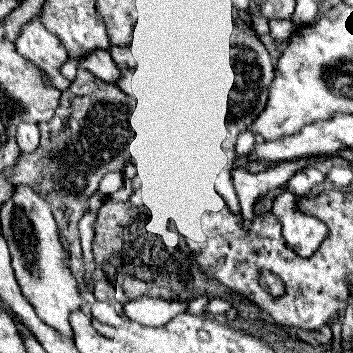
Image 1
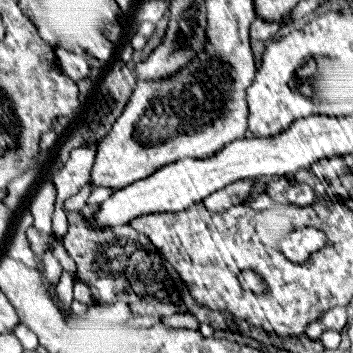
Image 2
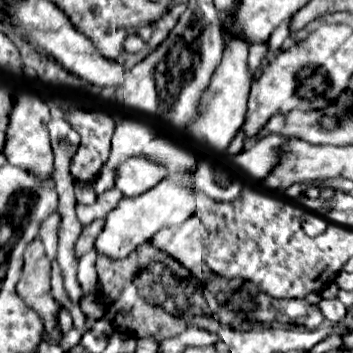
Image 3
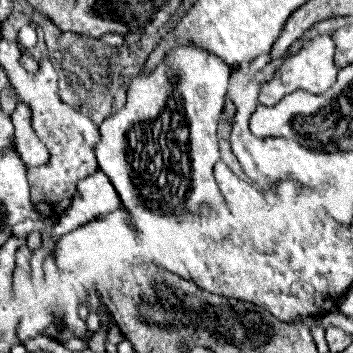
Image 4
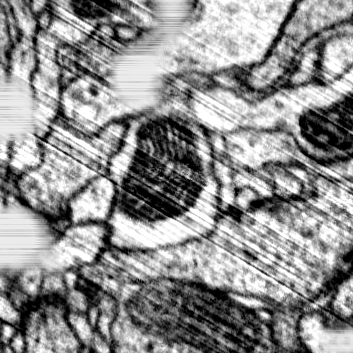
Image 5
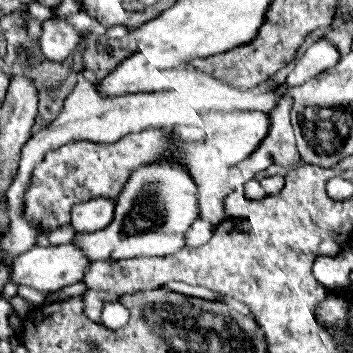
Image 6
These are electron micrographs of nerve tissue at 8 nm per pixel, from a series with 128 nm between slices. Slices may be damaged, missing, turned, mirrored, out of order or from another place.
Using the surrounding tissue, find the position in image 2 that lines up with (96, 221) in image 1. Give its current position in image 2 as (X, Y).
(81, 200)

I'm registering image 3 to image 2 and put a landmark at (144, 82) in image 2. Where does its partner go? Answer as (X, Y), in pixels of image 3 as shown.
(144, 98)

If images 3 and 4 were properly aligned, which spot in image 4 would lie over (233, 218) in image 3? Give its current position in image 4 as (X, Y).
(237, 250)

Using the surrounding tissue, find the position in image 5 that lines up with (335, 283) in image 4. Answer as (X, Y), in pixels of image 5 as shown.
(326, 286)

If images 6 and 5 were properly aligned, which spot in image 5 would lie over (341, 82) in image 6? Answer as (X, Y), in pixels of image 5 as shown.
(346, 92)

